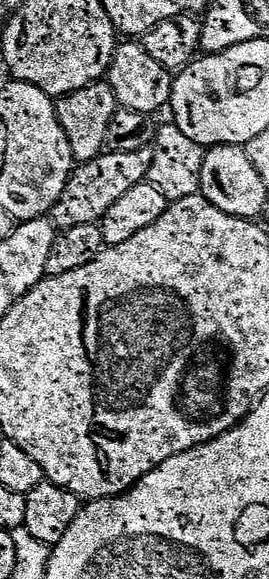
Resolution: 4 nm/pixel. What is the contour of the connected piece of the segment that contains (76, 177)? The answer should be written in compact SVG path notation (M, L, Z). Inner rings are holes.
M147 146L138 152L105 152L94 160L79 163L73 169L66 188L62 188L62 196L58 196L50 215L57 231L78 228L81 224L101 222L106 216L106 212L110 212L111 206L129 188L134 188L134 184L145 182L153 160L152 146Z

